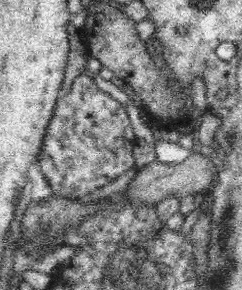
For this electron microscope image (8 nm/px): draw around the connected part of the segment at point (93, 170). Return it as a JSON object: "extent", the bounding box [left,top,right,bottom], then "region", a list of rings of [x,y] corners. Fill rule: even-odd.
{"extent":[39,74,137,200],"region":[[[85,74],[74,79],[70,91],[58,98],[39,156],[40,171],[52,188],[52,194],[71,200],[84,200],[108,183],[116,181],[126,171],[137,170],[133,153],[137,137],[128,115],[128,109],[120,101],[100,90],[94,79]]]}

